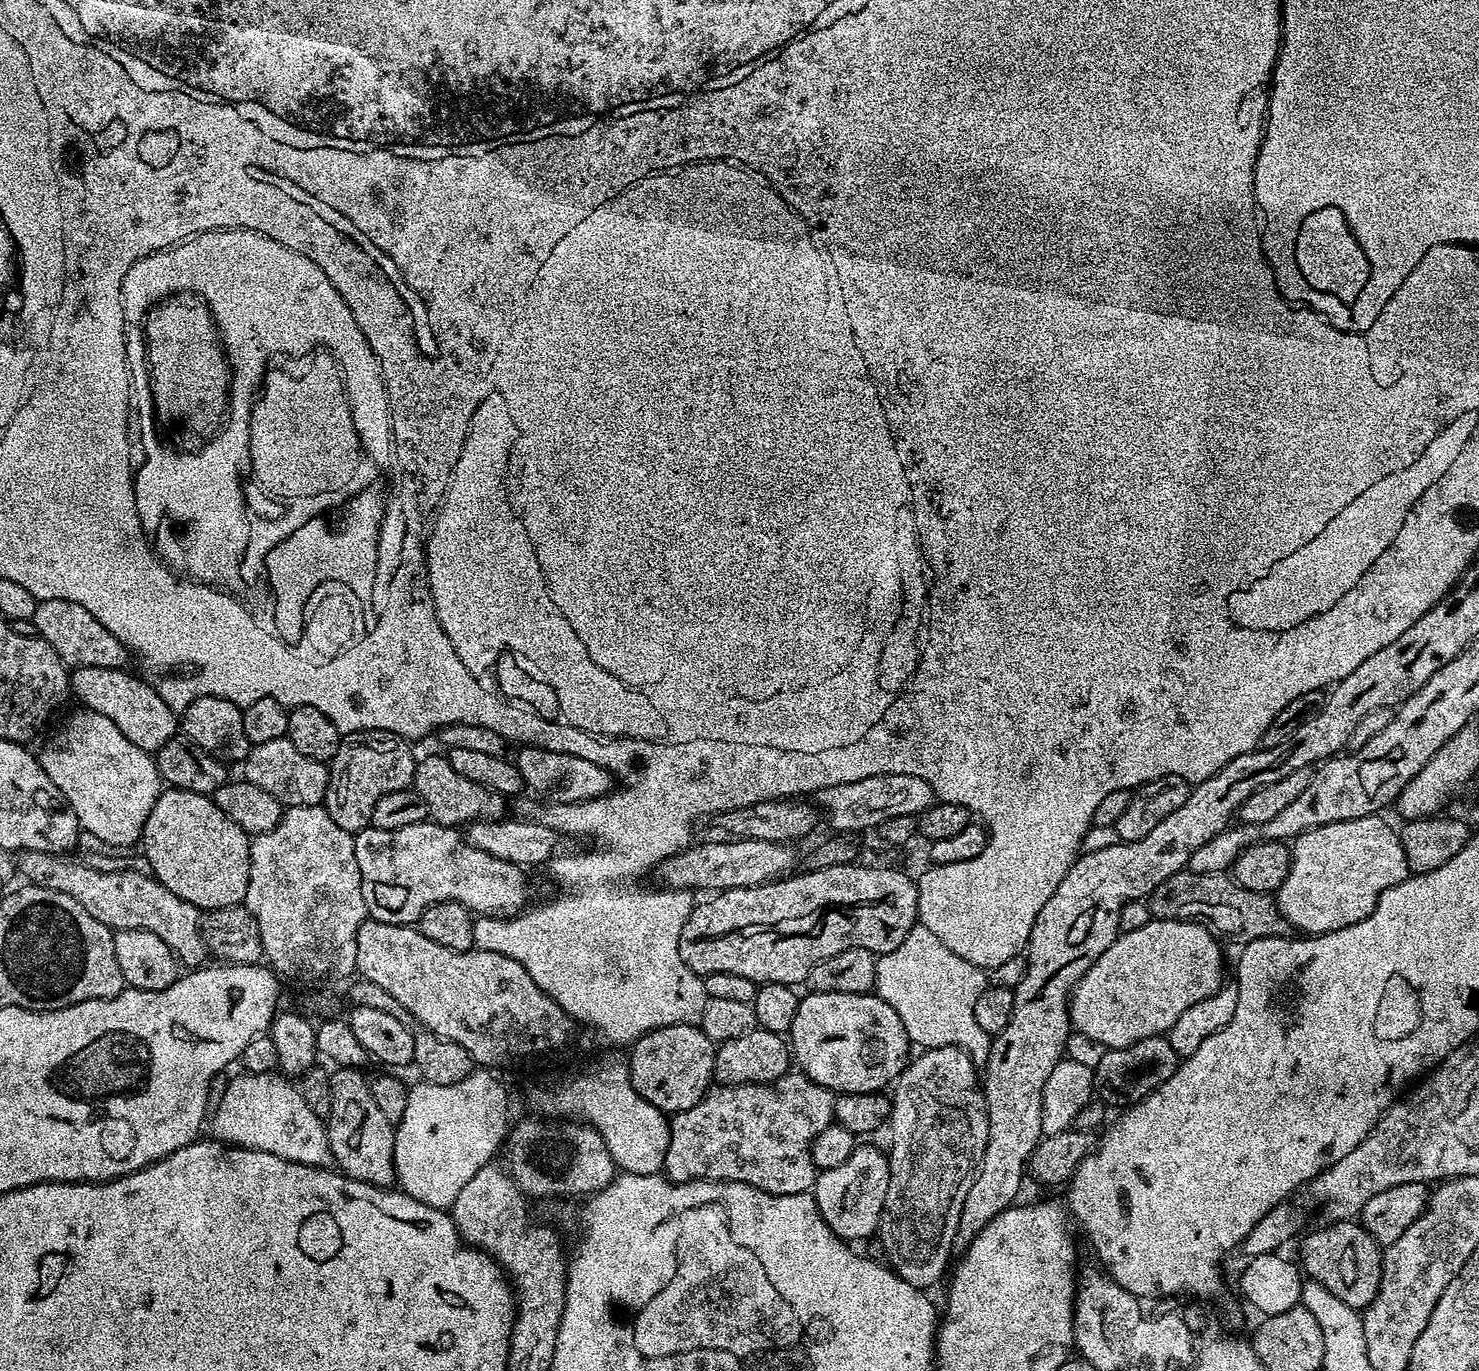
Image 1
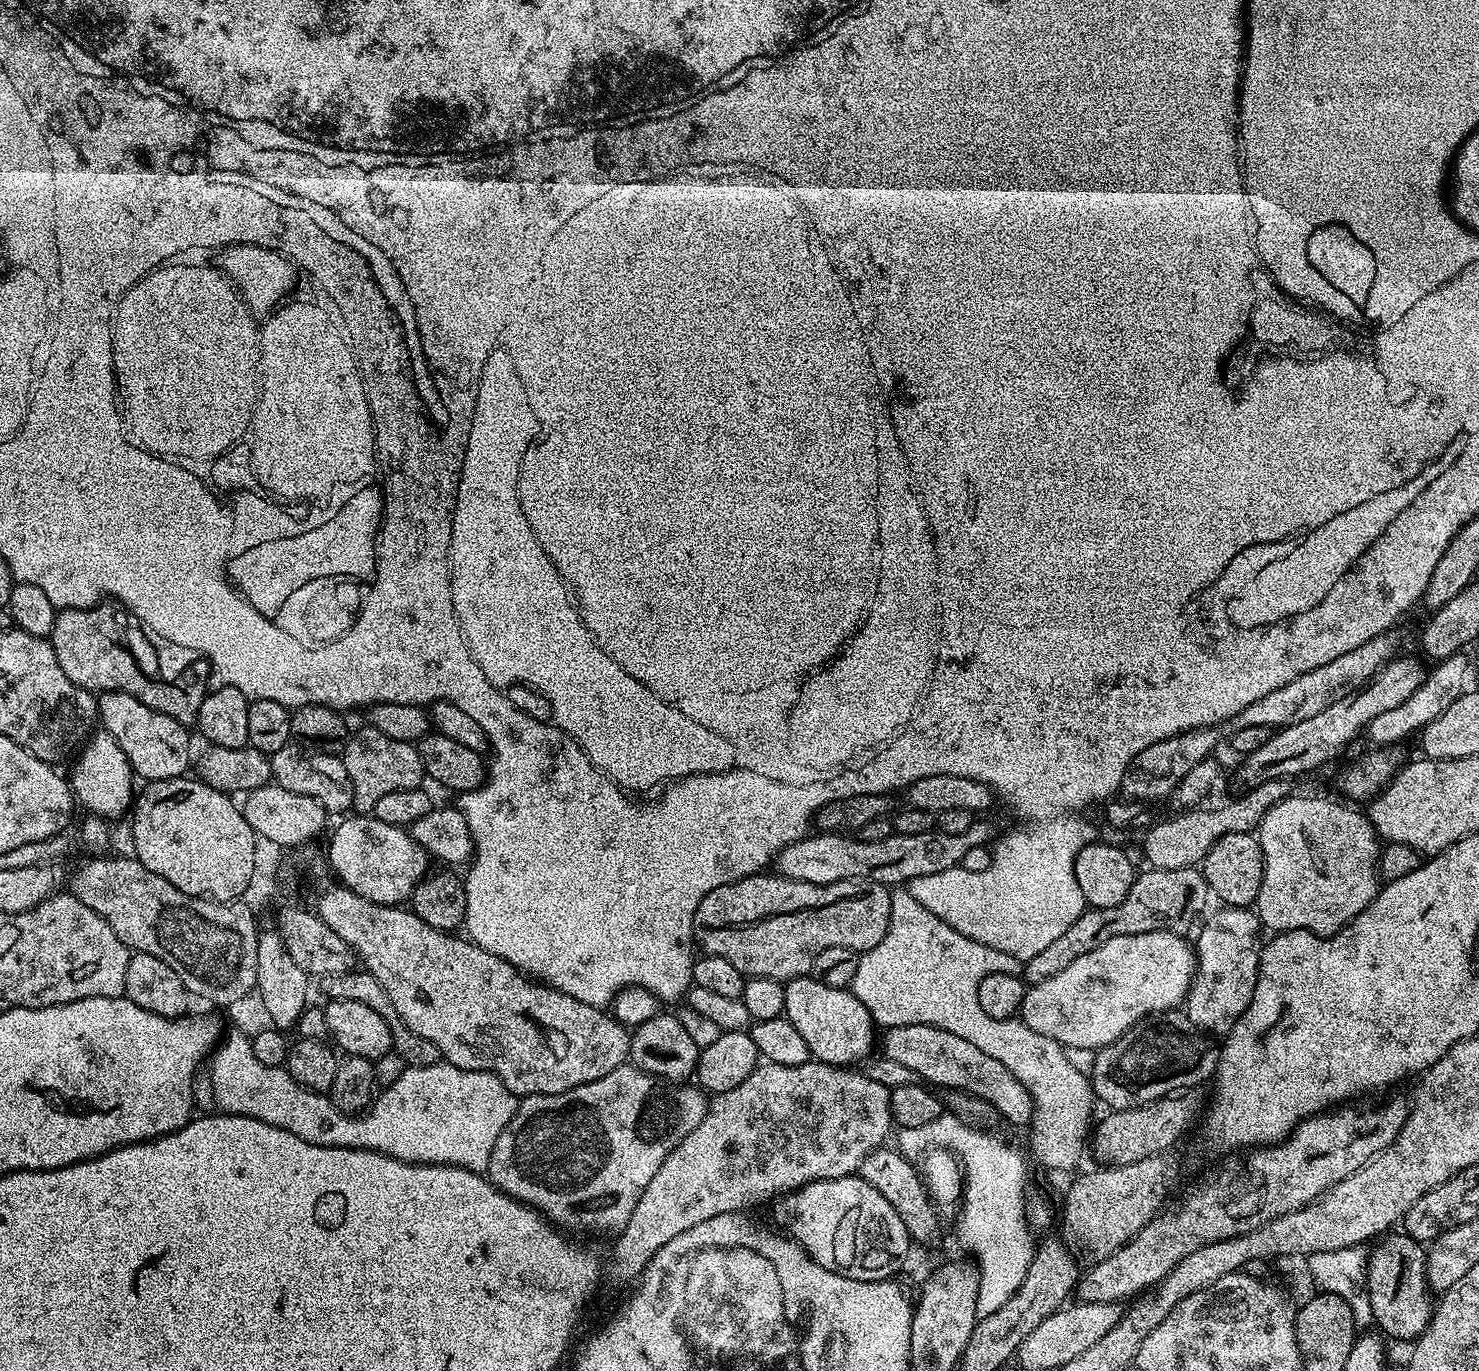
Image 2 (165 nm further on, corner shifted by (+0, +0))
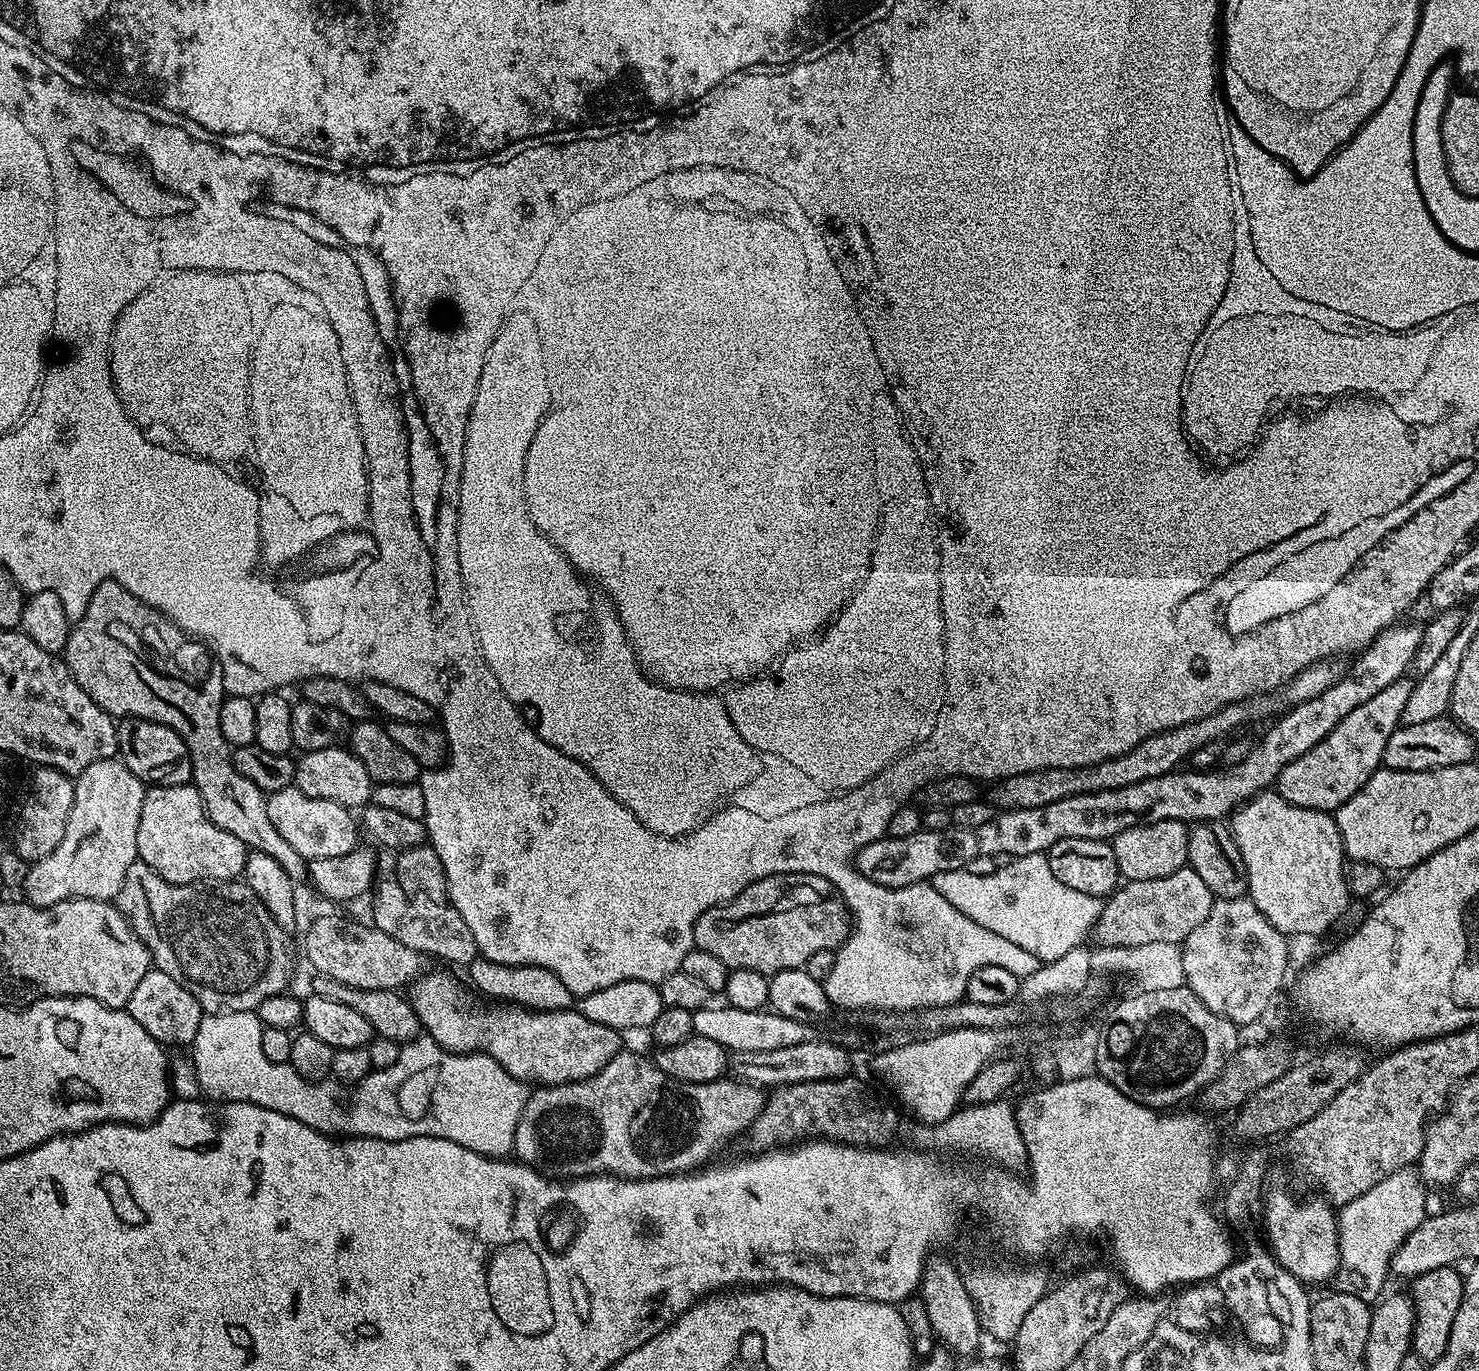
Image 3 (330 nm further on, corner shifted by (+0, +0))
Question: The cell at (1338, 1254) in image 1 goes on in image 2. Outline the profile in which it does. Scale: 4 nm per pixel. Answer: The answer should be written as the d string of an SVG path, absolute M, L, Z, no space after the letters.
M1396 1234L1385 1235L1375 1245L1377 1248L1368 1252L1370 1310L1375 1327L1380 1327L1379 1331L1389 1341L1392 1339L1412 1342L1428 1329L1428 1323L1432 1320L1434 1296L1428 1287L1426 1274L1428 1254L1425 1245L1412 1236L1392 1235Z

